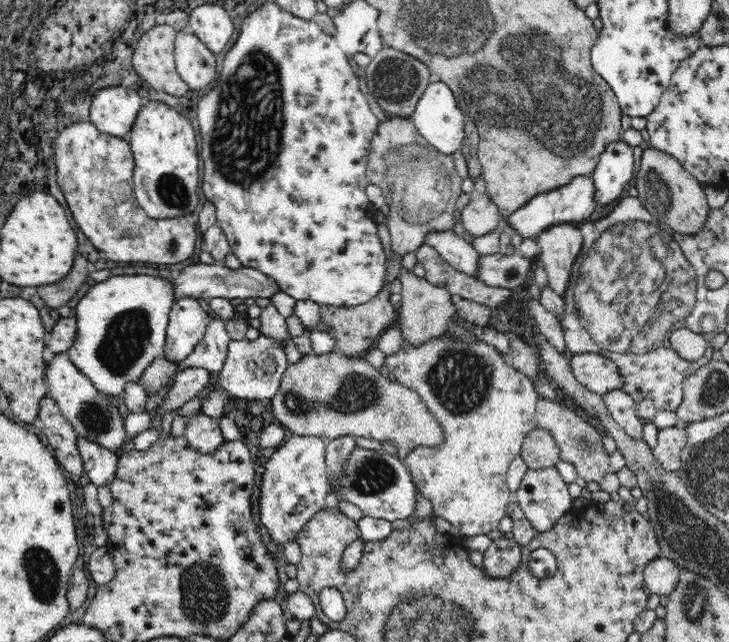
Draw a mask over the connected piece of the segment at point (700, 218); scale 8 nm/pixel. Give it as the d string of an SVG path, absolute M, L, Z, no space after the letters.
M654 148L644 150L640 158L640 170L634 178L634 186L638 188L638 200L642 202L642 206L646 206L646 210L656 216L660 224L666 224L672 234L678 232L694 236L704 228L712 208L708 206L708 196L702 190L702 182L694 180L670 154Z

